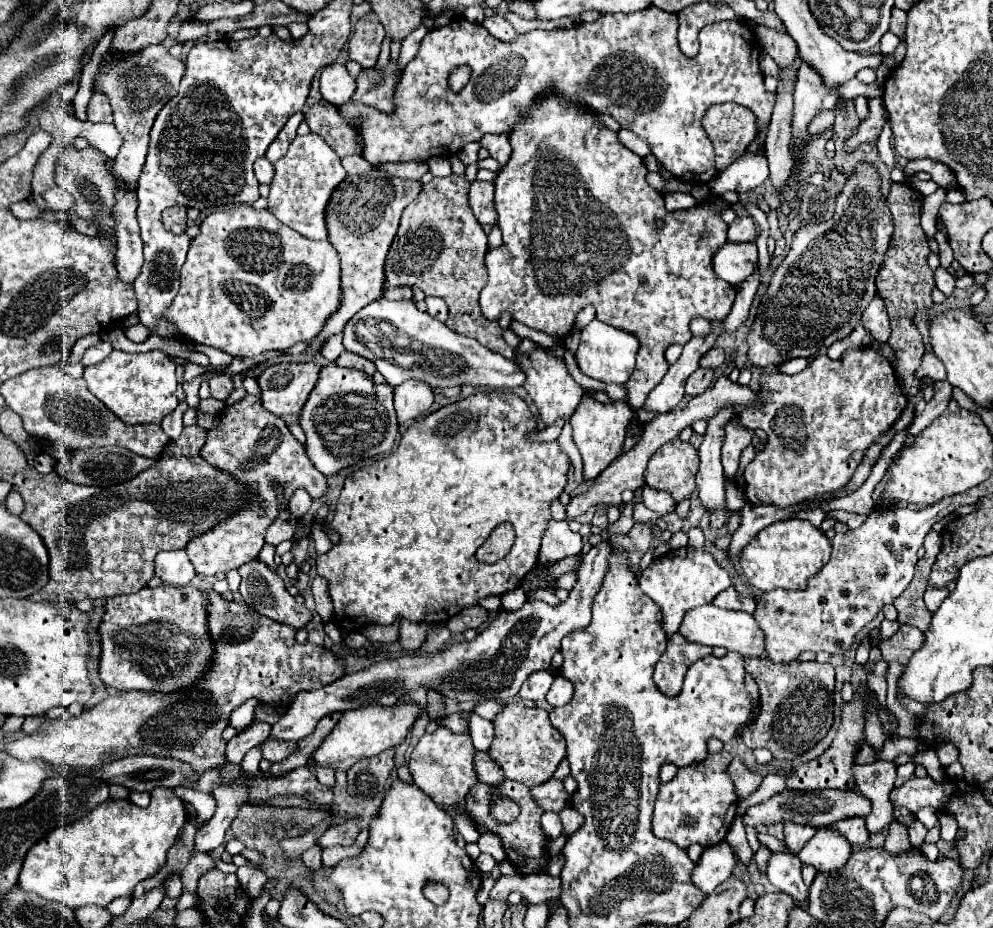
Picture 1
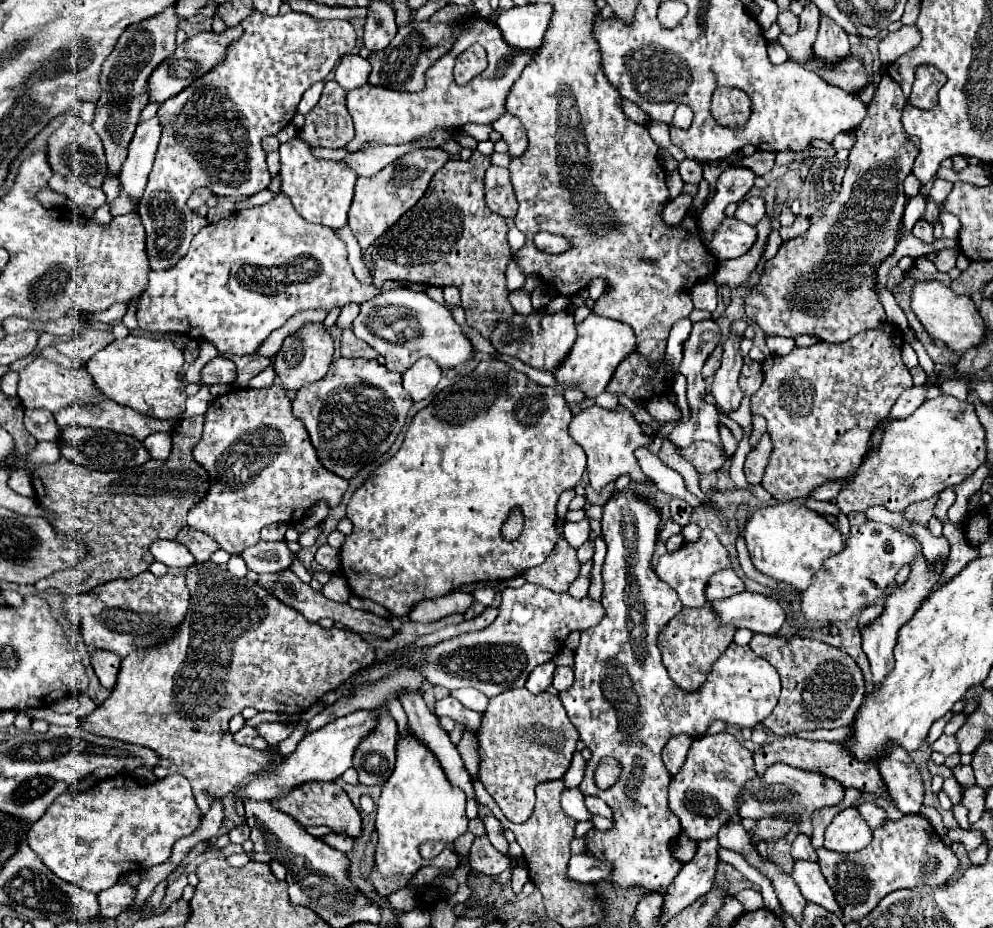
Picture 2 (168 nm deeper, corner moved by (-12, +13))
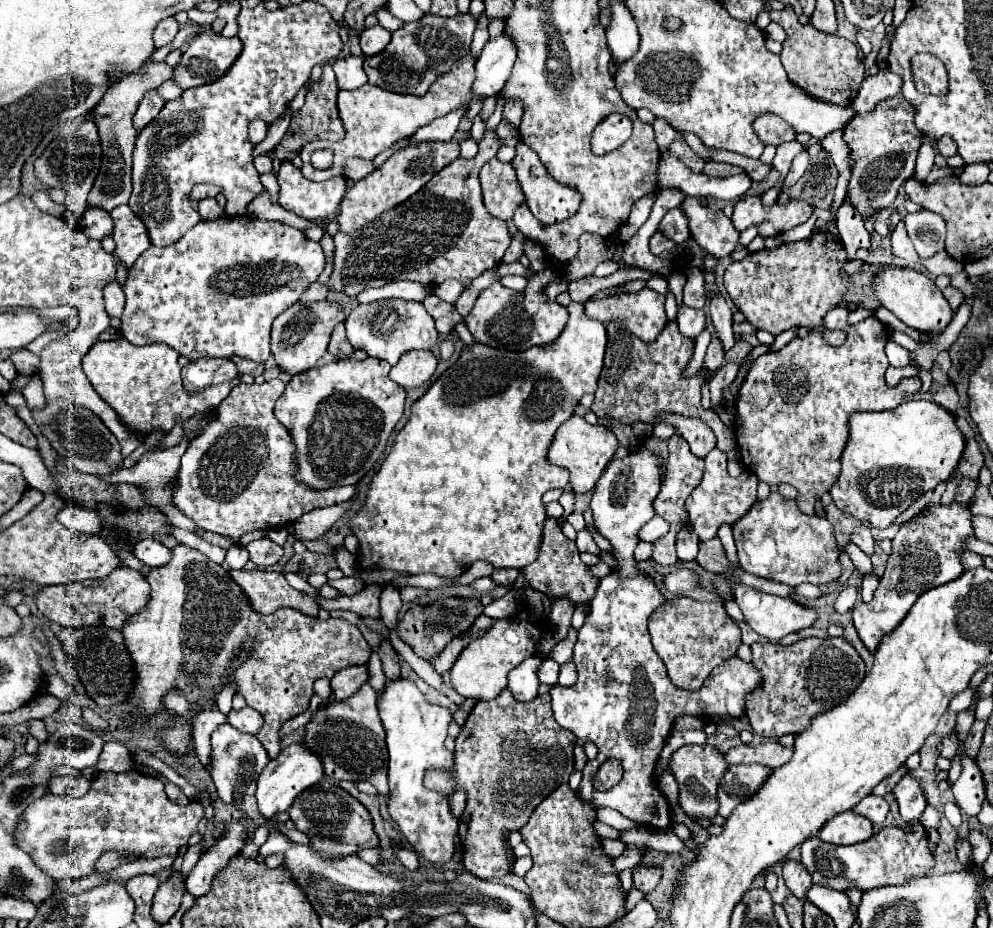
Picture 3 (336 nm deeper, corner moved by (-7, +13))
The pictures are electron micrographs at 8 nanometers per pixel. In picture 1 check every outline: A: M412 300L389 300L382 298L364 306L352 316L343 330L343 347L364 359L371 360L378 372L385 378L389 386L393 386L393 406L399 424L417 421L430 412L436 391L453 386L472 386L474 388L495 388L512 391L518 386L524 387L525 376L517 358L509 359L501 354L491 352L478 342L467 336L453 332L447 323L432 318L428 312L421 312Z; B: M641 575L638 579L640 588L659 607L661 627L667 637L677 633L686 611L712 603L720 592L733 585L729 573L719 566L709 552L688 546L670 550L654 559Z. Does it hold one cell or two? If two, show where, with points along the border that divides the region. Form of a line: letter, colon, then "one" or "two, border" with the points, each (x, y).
A: two, border (393, 387), (403, 381), (414, 378), (427, 383), (436, 390)
B: one

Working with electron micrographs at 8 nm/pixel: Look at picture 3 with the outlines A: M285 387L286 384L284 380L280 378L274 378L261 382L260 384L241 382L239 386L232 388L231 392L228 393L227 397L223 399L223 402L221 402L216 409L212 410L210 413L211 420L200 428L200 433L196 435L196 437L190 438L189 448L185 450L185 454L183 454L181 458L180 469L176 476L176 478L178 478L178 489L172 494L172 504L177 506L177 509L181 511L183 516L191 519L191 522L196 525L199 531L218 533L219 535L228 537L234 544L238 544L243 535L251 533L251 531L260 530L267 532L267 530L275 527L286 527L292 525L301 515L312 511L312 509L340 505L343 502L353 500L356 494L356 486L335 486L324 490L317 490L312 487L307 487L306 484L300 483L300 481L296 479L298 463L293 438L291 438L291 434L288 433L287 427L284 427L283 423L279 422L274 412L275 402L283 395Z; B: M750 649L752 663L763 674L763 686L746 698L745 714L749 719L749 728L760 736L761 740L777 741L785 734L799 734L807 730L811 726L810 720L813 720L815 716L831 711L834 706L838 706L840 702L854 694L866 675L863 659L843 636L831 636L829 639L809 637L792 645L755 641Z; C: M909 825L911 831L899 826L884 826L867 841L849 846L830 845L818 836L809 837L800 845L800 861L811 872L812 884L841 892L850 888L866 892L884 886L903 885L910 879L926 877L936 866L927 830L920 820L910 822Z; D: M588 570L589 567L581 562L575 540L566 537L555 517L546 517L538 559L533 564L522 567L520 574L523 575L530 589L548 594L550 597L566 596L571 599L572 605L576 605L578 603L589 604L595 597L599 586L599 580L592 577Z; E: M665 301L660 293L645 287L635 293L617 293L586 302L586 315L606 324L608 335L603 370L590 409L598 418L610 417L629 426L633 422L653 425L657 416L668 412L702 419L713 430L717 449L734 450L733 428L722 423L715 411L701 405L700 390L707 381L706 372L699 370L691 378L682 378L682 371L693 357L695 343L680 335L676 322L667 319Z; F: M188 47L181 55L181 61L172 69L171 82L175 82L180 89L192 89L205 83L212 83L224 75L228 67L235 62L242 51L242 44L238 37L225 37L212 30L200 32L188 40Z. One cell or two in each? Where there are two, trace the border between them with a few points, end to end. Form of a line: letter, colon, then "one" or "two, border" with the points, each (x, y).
A: one
B: one
C: one
D: one
E: two, border (669, 321), (652, 342), (644, 342), (619, 322), (611, 321), (606, 324)
F: one

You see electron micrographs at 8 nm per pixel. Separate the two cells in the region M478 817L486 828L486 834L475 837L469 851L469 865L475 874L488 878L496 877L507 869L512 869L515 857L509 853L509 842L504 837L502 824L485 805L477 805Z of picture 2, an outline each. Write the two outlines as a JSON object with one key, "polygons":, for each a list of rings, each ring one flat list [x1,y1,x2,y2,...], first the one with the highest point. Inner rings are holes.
{"polygons":[[[477,805,478,817,482,820,484,827,486,828,485,837,494,844,494,847,499,853,503,853,504,857,508,858,512,862,516,861,515,857,509,853,509,842,504,837,505,830,502,829,502,824,498,822,498,819,490,812,485,805]],[[485,836,475,837,469,851,469,865,475,874,488,878,496,877,507,869,512,869,513,862,499,853,494,844]]]}

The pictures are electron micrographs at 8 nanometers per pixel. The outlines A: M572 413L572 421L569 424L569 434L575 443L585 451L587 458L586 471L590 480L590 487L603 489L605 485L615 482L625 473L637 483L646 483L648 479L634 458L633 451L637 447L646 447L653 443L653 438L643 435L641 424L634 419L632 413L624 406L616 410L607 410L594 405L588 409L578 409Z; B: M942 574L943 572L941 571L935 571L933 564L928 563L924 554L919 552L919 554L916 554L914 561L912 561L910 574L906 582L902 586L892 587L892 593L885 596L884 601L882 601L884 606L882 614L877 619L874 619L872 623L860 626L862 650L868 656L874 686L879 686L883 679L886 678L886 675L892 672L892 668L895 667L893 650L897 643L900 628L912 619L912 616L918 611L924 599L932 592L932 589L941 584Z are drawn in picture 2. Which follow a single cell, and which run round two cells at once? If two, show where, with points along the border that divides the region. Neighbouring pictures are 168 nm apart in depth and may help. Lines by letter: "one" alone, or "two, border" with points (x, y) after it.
A: one
B: one

